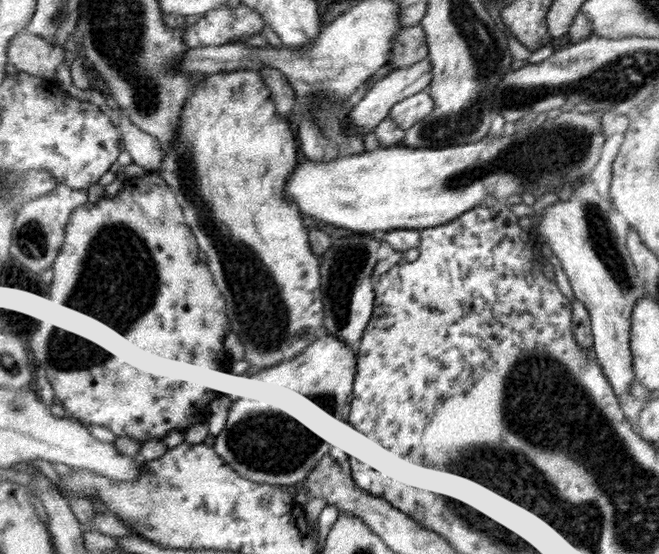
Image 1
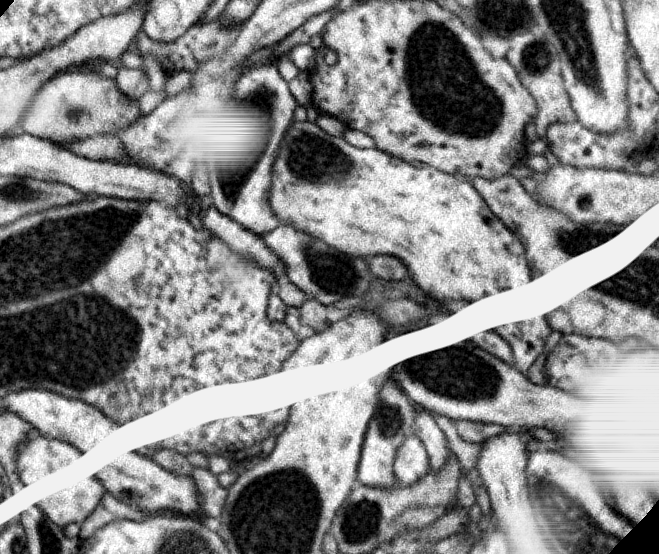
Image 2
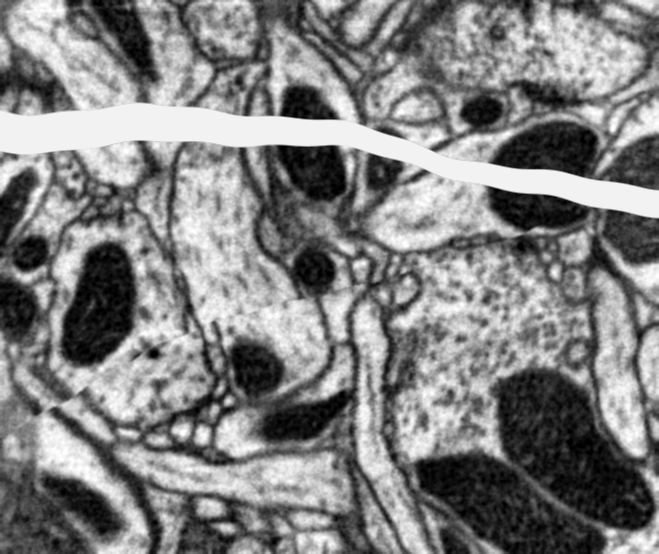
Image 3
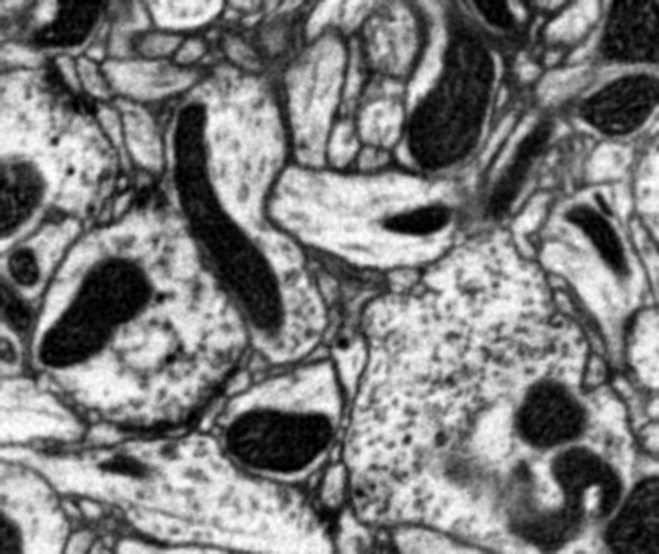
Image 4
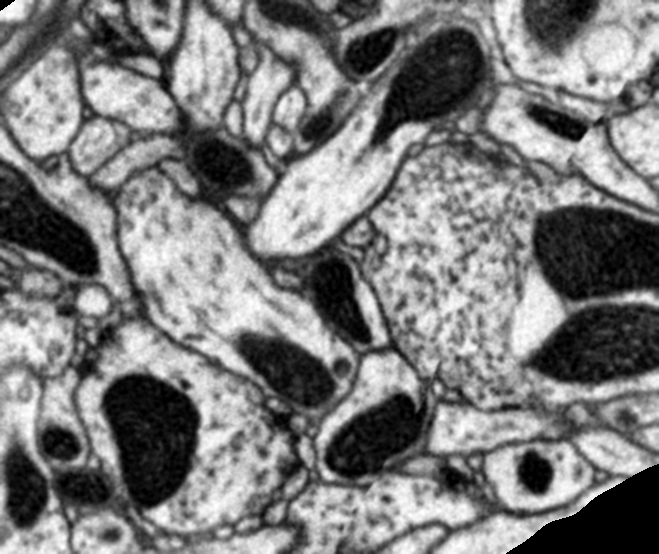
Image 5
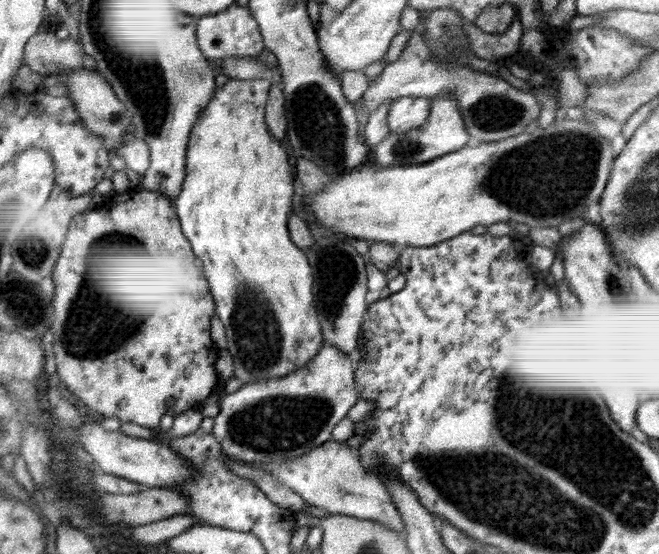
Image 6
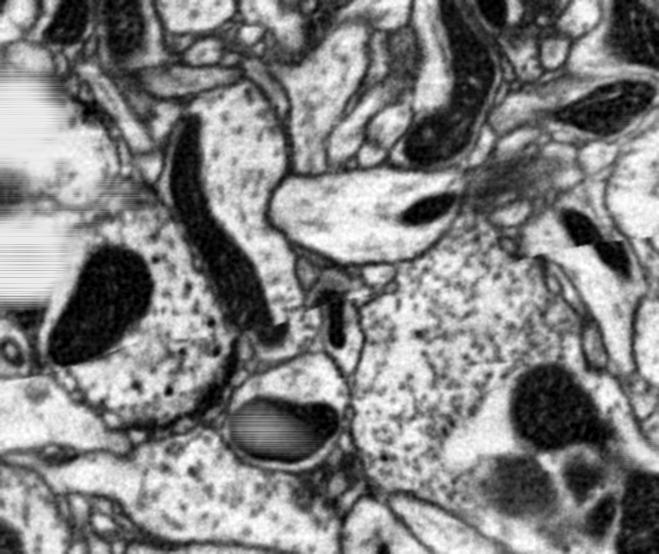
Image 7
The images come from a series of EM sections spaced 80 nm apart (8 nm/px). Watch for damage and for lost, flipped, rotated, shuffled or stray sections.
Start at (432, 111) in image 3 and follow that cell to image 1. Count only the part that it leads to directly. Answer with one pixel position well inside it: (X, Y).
(410, 111)

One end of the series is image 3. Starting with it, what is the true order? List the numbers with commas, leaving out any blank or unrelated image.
3, 2, 6, 5, 1, 7, 4

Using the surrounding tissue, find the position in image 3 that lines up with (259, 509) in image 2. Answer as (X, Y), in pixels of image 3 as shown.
(540, 207)

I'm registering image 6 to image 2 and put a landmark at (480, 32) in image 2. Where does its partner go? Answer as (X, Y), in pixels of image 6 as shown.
(50, 307)

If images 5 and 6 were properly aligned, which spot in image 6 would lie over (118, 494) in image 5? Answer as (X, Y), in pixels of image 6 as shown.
(47, 329)

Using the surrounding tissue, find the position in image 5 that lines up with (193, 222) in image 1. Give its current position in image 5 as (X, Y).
(187, 337)

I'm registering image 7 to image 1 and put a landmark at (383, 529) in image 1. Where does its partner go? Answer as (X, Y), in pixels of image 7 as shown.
(403, 517)

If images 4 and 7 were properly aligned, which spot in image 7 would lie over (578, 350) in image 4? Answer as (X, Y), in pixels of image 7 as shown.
(577, 340)

